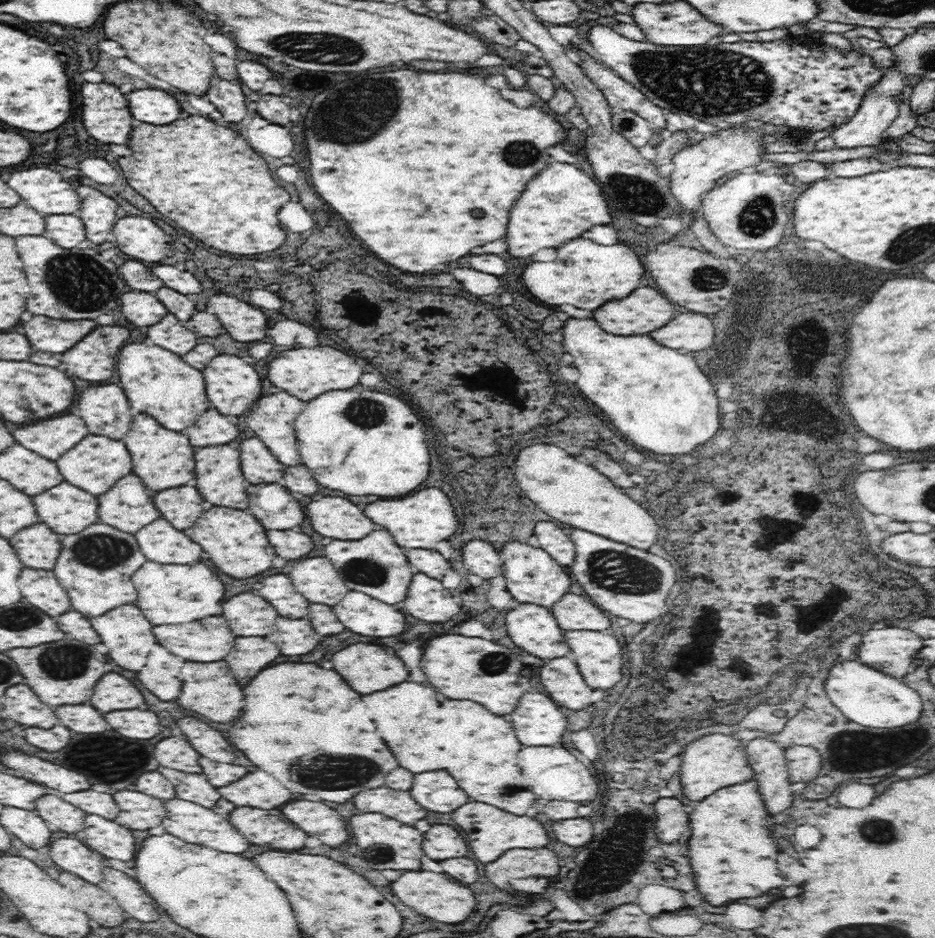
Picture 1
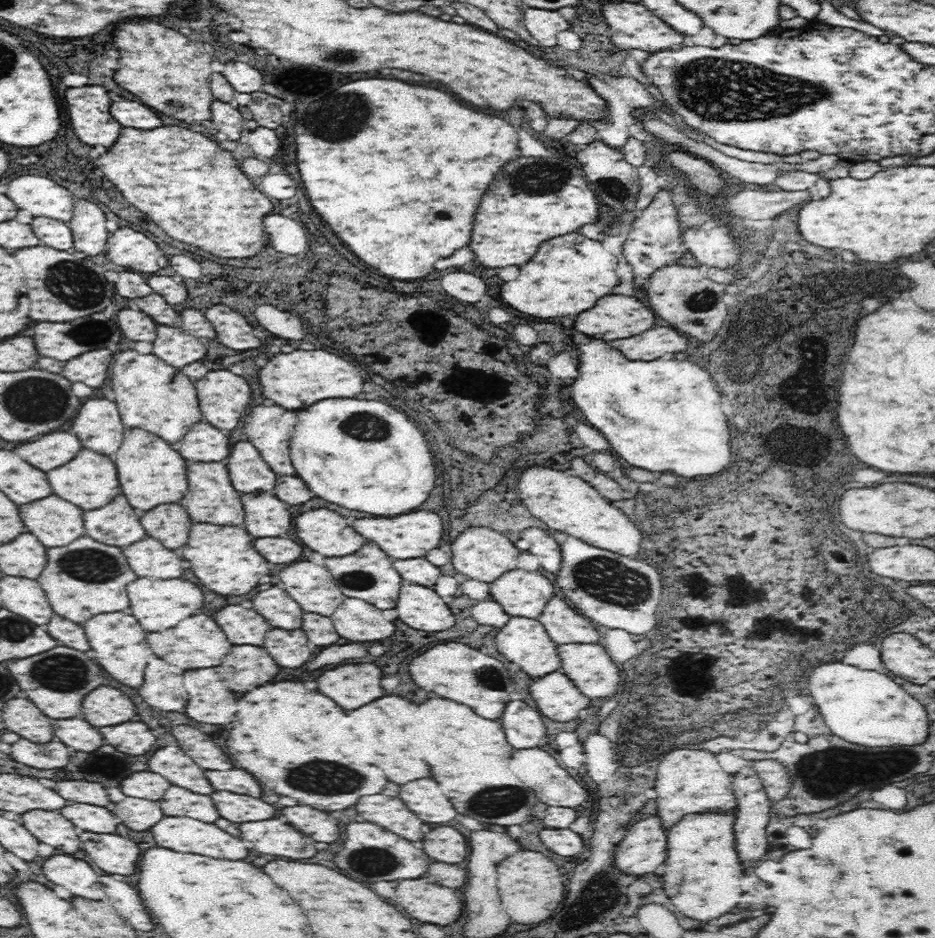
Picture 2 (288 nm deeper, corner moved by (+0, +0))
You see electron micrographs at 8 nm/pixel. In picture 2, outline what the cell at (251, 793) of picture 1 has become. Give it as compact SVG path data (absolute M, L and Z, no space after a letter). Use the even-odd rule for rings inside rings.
M216 790L212 794L212 800L216 804L216 810L220 812L220 818L226 818L238 826L242 822L270 820L274 816L272 804L266 804L264 800L248 794L232 794L224 790Z

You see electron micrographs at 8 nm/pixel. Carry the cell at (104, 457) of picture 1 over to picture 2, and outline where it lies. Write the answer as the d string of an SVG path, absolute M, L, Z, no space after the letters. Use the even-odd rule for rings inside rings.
M82 448L80 454L76 454L76 458L72 458L72 462L48 472L48 482L50 482L56 496L76 504L84 512L108 506L108 502L112 502L114 496L122 494L118 472L116 472L112 456L98 454L98 452L88 450L88 448Z

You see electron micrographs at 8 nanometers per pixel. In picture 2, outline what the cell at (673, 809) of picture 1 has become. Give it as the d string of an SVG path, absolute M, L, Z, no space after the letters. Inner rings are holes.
M650 816L634 826L628 828L628 834L622 838L618 844L616 856L614 856L614 866L630 876L650 876L654 870L666 862L668 856L668 832L662 828L662 820L658 816Z

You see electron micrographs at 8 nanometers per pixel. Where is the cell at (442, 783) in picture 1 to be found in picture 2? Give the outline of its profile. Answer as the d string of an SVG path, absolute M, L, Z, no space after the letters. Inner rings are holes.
M420 778L408 782L400 788L400 800L418 812L418 818L424 824L442 824L456 818L456 810L452 808L450 800L442 794L440 786L432 778Z

